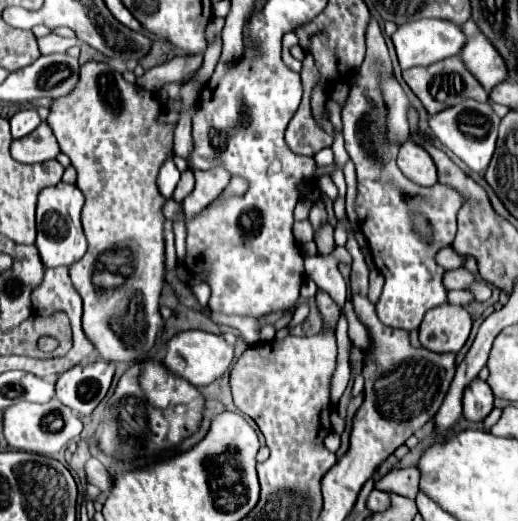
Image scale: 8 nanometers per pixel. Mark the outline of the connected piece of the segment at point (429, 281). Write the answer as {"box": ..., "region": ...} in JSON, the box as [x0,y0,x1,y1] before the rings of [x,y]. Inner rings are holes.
{"box":[343,18,463,330],"region":[[[371,18],[367,28],[367,56],[359,70],[359,80],[351,88],[343,116],[345,150],[357,168],[355,212],[359,226],[367,238],[373,262],[385,276],[383,294],[377,302],[377,316],[385,326],[417,330],[425,312],[447,302],[443,286],[443,268],[435,264],[435,254],[443,246],[451,246],[455,238],[455,216],[463,204],[463,196],[449,186],[419,186],[405,178],[395,164],[399,146],[385,138],[385,104],[379,90],[379,78],[393,74],[383,32]],[[411,212],[421,212],[433,226],[433,244],[425,244],[411,224]]]}

